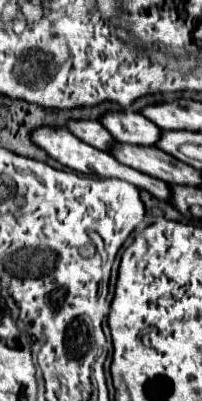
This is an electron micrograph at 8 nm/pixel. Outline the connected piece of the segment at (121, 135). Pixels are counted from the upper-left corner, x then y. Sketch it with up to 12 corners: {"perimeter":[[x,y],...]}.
{"perimeter":[[135,111],[99,121],[121,143],[155,145],[161,129]]}

